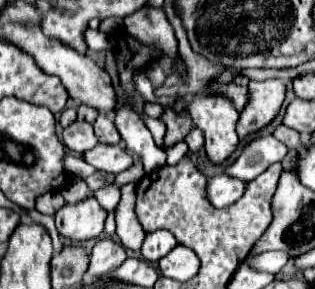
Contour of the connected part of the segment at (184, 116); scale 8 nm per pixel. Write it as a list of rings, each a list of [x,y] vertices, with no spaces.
[[[166,105],[160,121],[166,125],[166,135],[164,135],[164,147],[162,147],[162,149],[168,149],[168,147],[184,141],[186,135],[188,135],[192,129],[196,129],[196,125],[194,125],[188,109],[184,109],[184,111],[174,111],[170,105]]]

